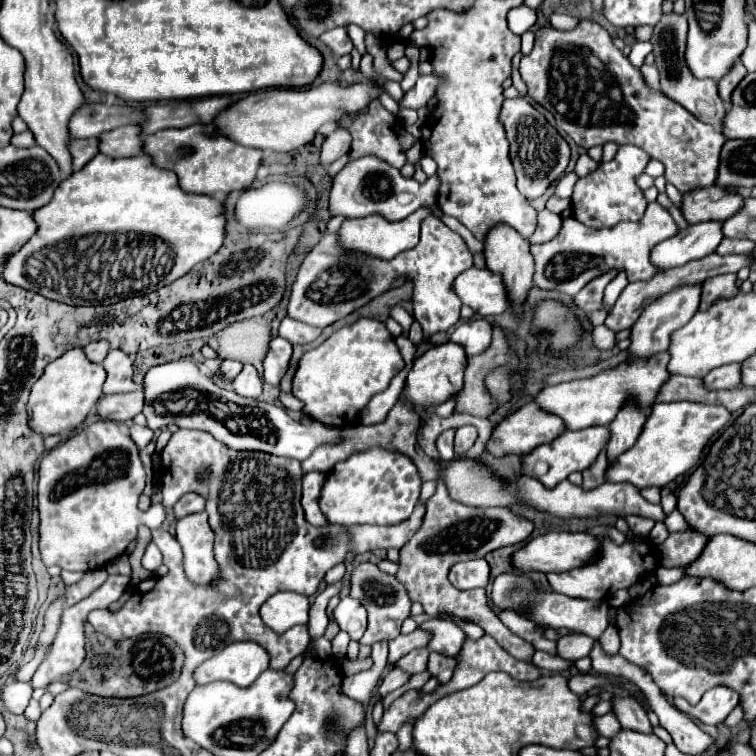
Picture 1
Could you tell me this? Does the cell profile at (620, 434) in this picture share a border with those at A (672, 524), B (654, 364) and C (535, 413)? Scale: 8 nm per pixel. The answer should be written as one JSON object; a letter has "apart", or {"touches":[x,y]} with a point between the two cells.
{"A":"apart","B":{"touches":[623,404]},"C":"apart"}

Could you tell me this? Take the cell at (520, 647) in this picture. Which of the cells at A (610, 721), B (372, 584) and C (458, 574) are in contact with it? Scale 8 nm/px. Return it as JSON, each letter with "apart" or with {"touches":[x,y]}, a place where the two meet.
{"A":"apart","B":{"touches":[404,587]},"C":{"touches":[459,588]}}

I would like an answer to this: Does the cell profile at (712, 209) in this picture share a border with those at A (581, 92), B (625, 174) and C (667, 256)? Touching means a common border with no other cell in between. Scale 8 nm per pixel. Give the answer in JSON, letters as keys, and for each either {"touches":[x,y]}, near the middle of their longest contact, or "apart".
{"A":{"touches":[699,187]},"B":"apart","C":{"touches":[706,221]}}

